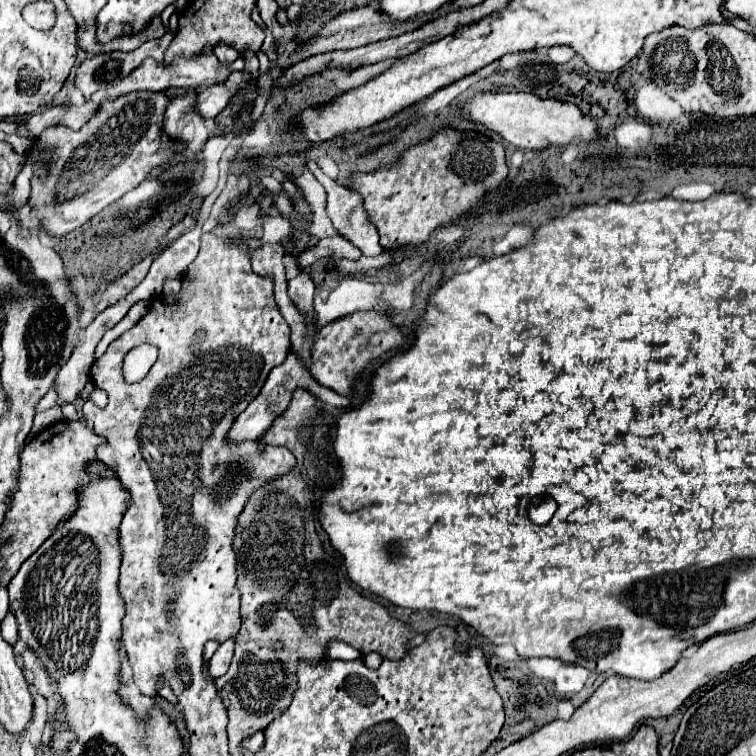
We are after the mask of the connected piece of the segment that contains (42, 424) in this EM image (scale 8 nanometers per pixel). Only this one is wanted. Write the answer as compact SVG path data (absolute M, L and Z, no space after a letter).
M59 405L39 412L34 417L29 436L35 438L43 431L43 428L47 428L47 426L51 426L51 424L55 424L61 420L63 420L63 415Z

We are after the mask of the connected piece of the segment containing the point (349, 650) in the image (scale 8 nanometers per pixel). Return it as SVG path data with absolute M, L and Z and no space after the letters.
M331 640L327 645L327 655L331 659L355 660L362 654L344 642Z

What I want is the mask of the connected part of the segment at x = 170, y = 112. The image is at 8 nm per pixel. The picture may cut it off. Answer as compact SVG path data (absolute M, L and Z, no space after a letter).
M187 90L185 96L173 96L165 108L165 130L177 144L185 144L181 156L191 158L203 150L209 138L205 118L195 110L197 90Z

